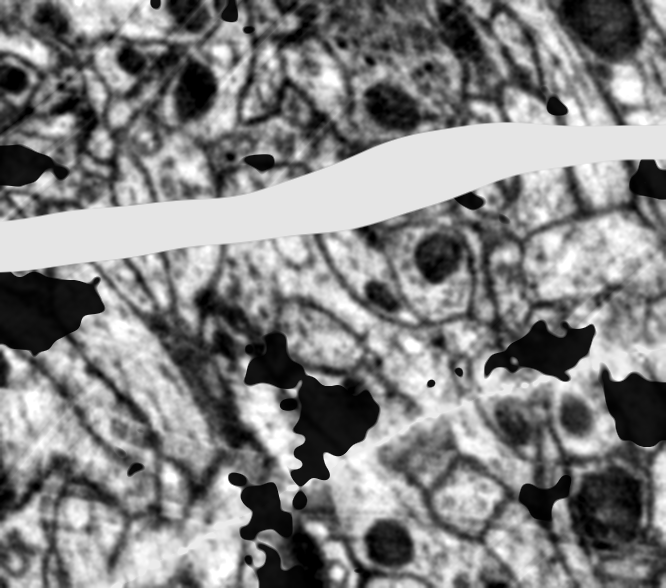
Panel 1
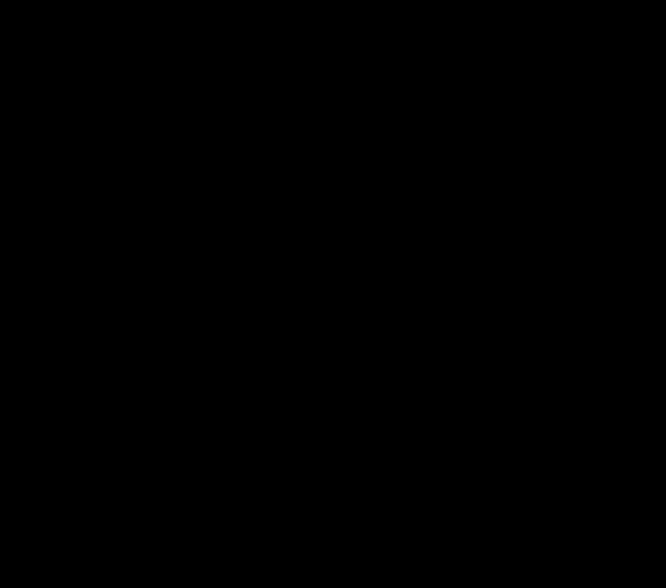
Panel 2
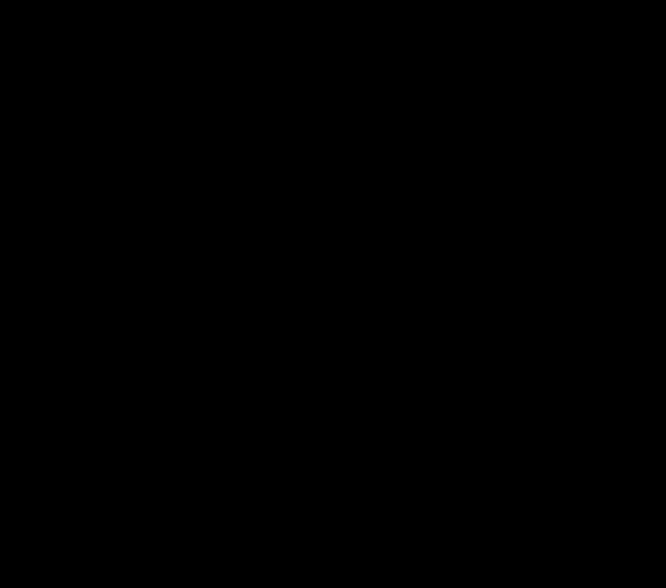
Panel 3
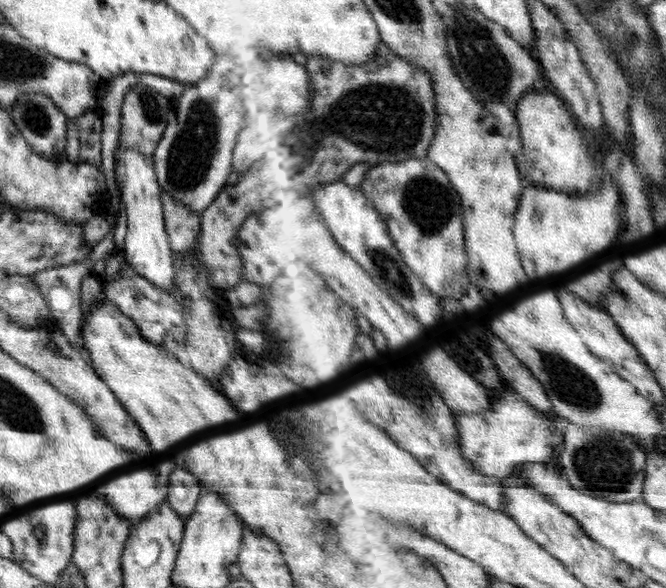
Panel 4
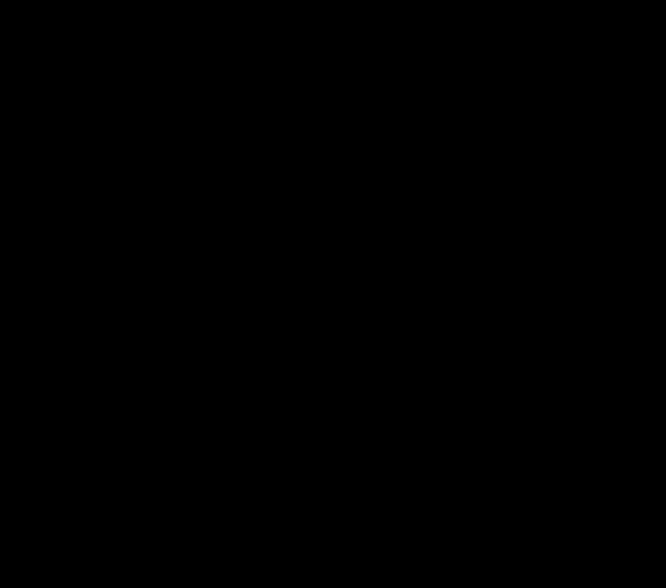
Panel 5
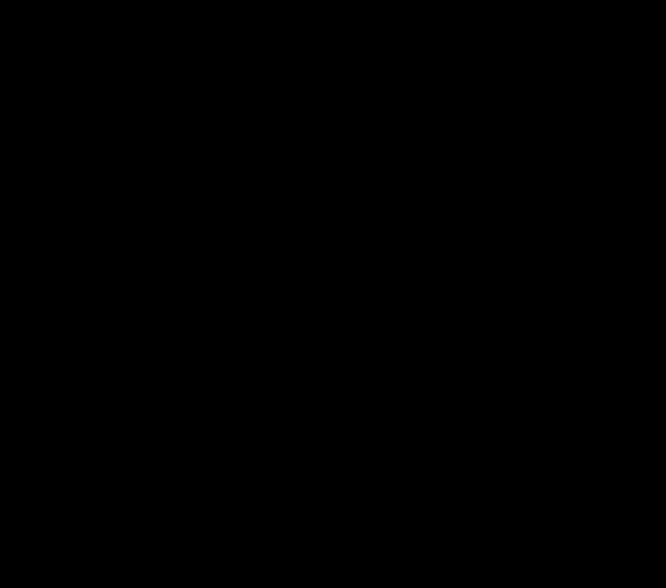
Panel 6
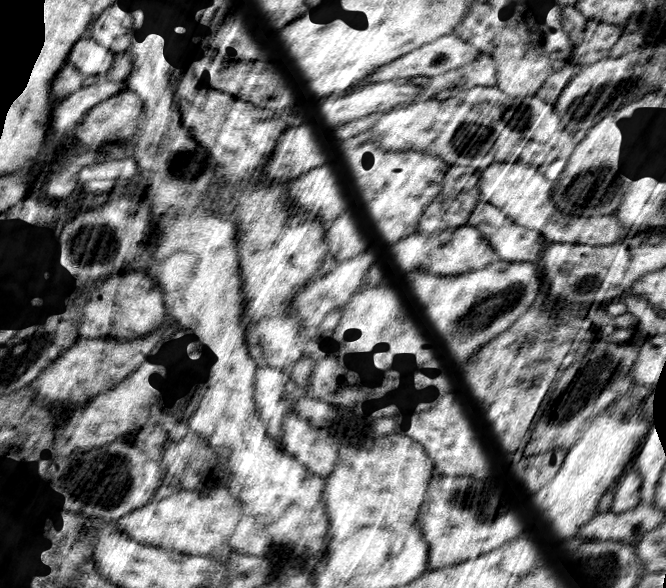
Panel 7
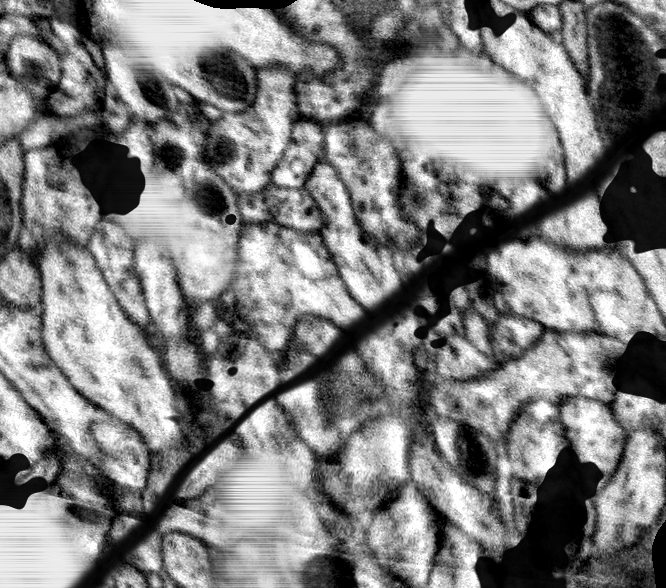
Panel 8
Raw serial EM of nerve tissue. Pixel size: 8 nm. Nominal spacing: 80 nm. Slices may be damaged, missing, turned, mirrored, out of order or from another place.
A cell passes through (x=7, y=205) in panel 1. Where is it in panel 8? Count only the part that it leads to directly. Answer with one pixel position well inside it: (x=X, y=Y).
(x=18, y=277)

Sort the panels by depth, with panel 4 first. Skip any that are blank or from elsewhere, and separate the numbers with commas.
4, 1, 8, 7

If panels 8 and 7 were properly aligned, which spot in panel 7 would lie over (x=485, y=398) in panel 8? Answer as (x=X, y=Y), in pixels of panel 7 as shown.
(x=234, y=407)

